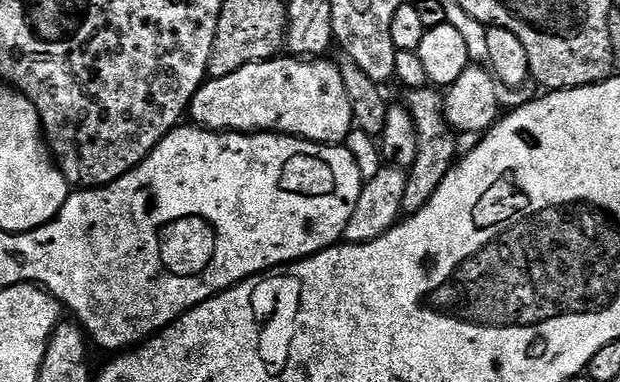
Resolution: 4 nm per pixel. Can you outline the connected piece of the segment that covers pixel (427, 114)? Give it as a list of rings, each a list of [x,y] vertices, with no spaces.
[[[439,88],[410,89],[407,90],[406,96],[408,96],[406,98],[408,110],[418,131],[418,159],[414,159],[412,168],[407,170],[406,195],[402,195],[404,213],[411,215],[422,211],[422,207],[426,207],[426,203],[430,203],[430,199],[434,195],[434,191],[438,191],[442,179],[446,179],[446,175],[456,164],[458,134],[451,123],[444,118],[444,93]]]

